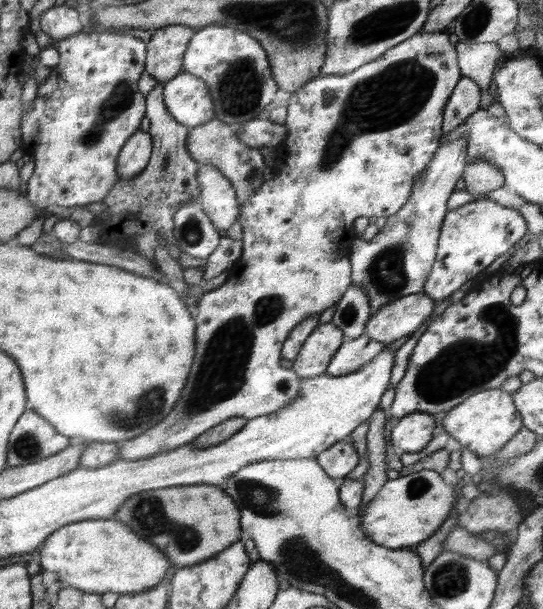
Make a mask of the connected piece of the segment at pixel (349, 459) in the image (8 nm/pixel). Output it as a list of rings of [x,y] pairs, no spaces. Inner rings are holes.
[[[345,439],[341,443],[335,444],[327,451],[316,457],[316,461],[331,478],[343,479],[352,472],[359,463],[359,454]]]

